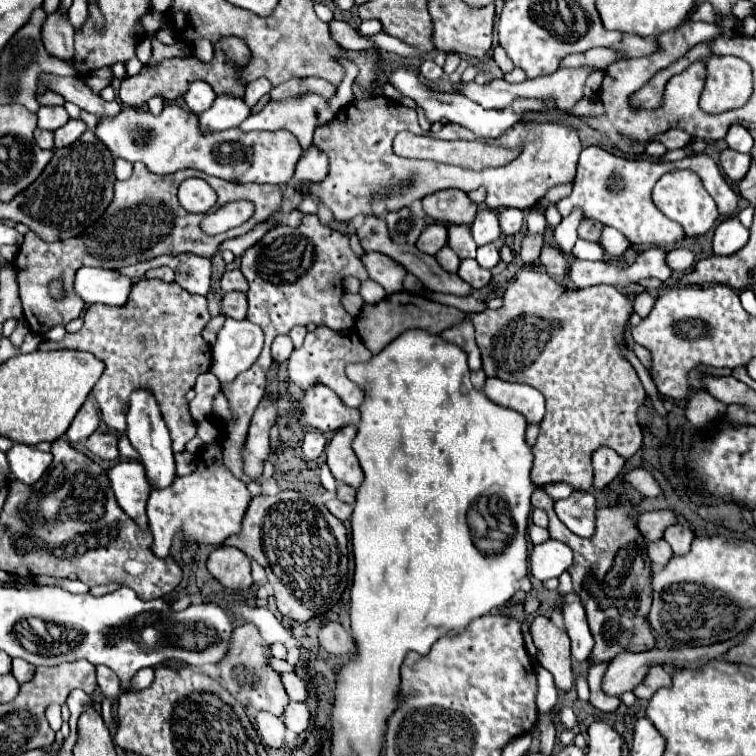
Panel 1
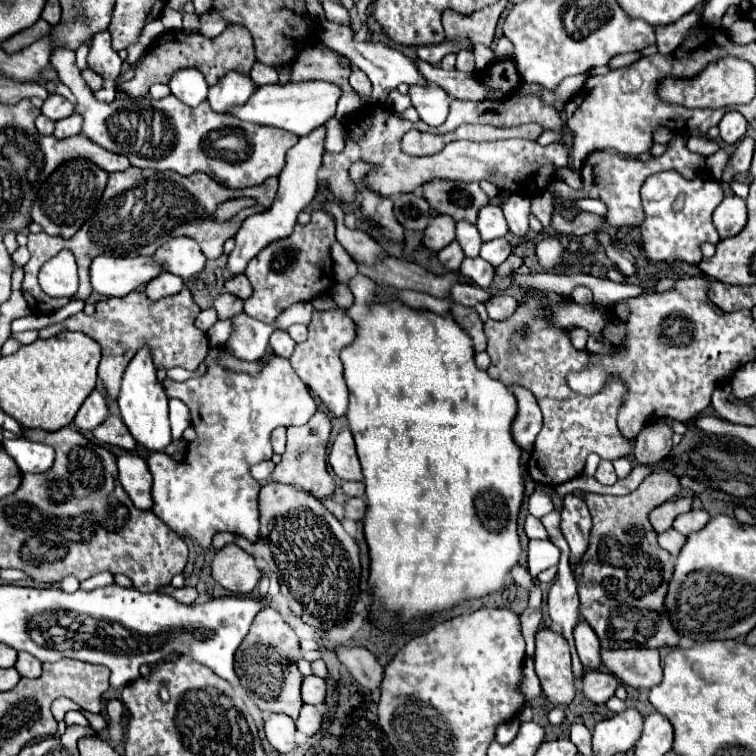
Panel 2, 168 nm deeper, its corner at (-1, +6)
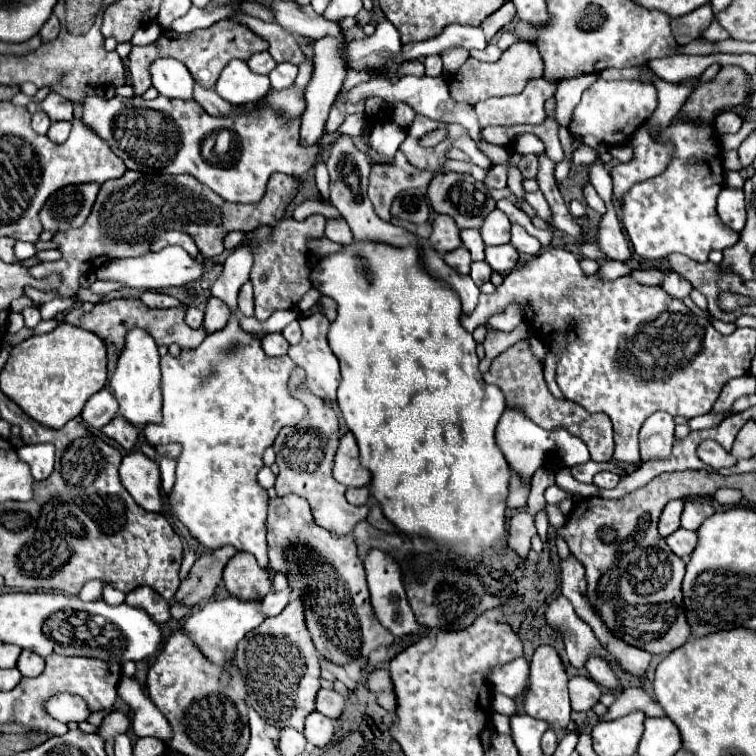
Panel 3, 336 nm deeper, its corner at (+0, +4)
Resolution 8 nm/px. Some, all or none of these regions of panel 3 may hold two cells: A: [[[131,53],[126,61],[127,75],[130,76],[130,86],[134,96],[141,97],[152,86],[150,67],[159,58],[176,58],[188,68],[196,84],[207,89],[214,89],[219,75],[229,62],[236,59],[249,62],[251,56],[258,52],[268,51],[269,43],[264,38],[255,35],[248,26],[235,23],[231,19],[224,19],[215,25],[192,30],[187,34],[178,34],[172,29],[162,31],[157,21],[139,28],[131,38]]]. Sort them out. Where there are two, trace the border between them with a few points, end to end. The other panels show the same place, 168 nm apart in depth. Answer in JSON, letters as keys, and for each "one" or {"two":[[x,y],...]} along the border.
{"A":{"two":[[162,31],[150,43],[133,47]]}}

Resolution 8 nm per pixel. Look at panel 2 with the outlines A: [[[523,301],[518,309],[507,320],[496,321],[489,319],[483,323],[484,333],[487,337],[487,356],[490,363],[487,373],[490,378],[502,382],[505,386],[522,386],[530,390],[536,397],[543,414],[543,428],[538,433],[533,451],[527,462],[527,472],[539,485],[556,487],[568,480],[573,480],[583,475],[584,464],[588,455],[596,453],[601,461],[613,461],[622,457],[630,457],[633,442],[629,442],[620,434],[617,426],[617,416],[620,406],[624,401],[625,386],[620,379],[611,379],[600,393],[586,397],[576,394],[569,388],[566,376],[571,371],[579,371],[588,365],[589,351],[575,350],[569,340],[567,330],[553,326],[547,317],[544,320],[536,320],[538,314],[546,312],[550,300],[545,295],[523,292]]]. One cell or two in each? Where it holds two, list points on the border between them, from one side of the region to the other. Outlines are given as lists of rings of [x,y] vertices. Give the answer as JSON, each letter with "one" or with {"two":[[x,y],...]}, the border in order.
{"A":"one"}

